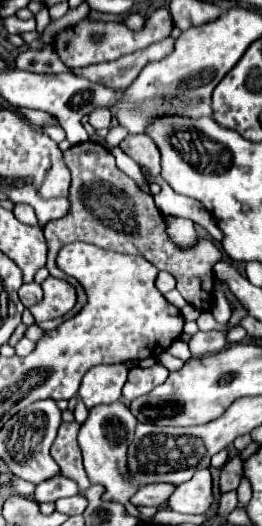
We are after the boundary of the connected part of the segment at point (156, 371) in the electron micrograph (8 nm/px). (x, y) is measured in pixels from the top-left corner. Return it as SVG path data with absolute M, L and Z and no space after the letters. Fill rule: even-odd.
M160 363L152 365L150 369L144 369L144 367L138 367L138 365L130 367L128 369L128 381L126 381L124 391L122 391L124 399L132 401L132 399L136 399L140 395L150 393L156 385L160 385L160 383L166 381L168 373L170 371L164 365L160 365Z

